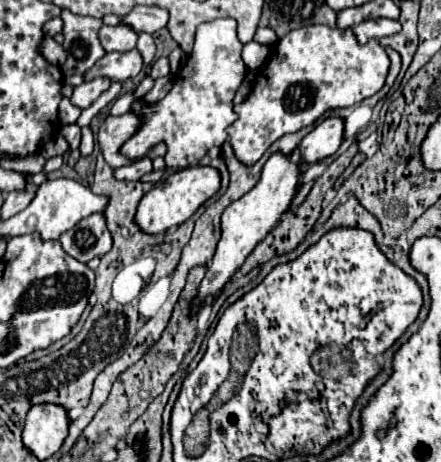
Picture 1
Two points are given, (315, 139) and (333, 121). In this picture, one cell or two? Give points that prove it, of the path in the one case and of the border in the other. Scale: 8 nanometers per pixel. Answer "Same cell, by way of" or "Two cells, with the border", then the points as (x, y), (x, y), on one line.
Same cell, by way of (326, 126)

